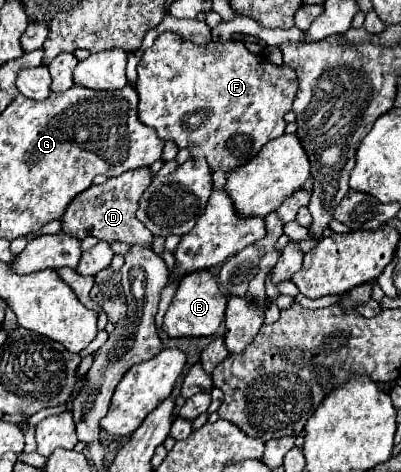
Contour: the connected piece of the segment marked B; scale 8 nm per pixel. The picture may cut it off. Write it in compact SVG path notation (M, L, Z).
M197 271L187 275L187 279L183 279L177 287L177 293L165 313L163 319L163 331L169 337L203 337L203 335L213 335L225 315L225 305L227 299L225 295L219 291L215 277L211 275L211 271Z

